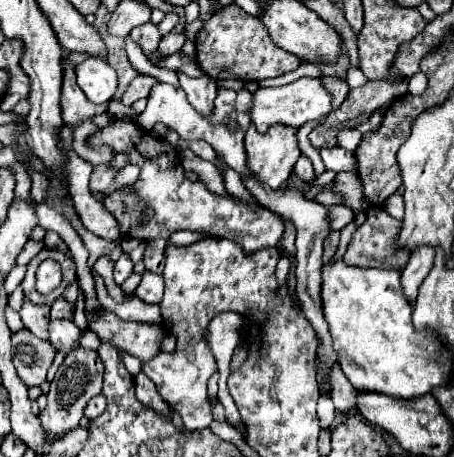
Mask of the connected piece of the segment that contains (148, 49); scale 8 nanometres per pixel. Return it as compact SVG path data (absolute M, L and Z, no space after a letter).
M145 23L145 25L139 25L139 27L135 27L135 29L131 31L131 39L133 39L133 41L143 49L143 53L149 57L149 55L155 53L161 35L159 35L159 31L157 31L157 27L155 27L153 23Z

